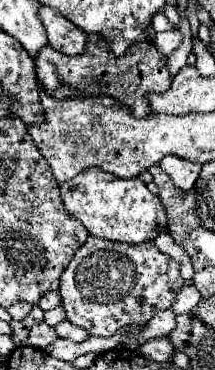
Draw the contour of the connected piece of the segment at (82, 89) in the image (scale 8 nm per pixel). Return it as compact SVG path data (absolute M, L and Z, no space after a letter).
M97 33L87 35L85 51L79 55L65 55L49 45L45 45L37 57L35 57L35 69L37 79L45 93L53 99L85 99L85 97L97 97L107 95L117 101L123 101L137 117L153 115L149 107L149 95L151 93L165 93L171 87L171 73L167 65L163 63L163 55L157 51L155 43L151 39L145 39L141 43L133 43L133 49L127 49L125 55L115 57L109 49L109 43L99 37Z

